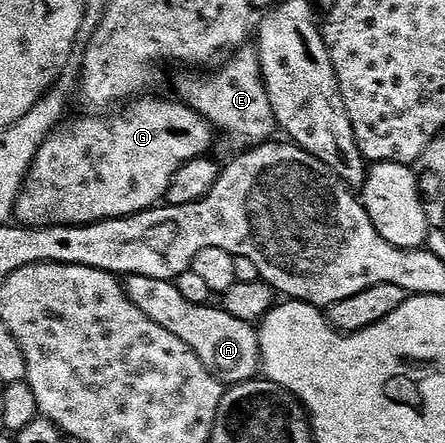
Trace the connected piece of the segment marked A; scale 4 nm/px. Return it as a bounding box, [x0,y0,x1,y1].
[123,275,258,386]

